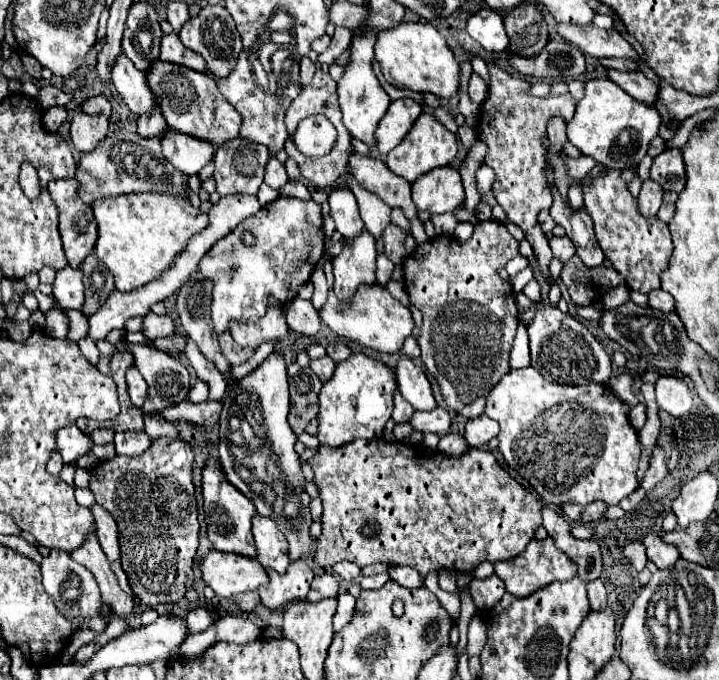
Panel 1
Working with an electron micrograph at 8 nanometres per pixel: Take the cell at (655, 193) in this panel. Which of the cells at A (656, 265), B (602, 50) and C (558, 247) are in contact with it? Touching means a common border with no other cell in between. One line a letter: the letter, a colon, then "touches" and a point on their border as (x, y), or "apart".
A: touches (642, 212)
B: apart
C: apart

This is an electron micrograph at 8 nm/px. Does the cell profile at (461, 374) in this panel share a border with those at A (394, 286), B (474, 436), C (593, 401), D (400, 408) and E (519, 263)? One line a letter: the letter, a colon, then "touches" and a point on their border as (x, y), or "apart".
A: touches (407, 292)
B: touches (476, 416)
C: touches (492, 388)
D: apart
E: touches (511, 258)

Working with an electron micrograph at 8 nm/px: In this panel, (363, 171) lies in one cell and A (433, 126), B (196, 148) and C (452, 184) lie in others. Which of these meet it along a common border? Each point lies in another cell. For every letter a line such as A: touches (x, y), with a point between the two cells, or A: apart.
A: touches (397, 174)
B: apart
C: touches (411, 199)

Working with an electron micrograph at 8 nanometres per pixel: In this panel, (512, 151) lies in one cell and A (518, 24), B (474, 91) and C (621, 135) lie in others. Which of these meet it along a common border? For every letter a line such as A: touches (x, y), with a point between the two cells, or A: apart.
A: apart
B: touches (486, 98)
C: touches (574, 112)

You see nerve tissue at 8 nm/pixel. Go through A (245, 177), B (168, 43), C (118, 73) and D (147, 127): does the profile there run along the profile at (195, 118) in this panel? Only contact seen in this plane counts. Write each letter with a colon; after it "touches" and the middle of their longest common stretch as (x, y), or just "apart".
A: touches (227, 140)
B: touches (182, 65)
C: touches (150, 89)
D: touches (163, 116)

